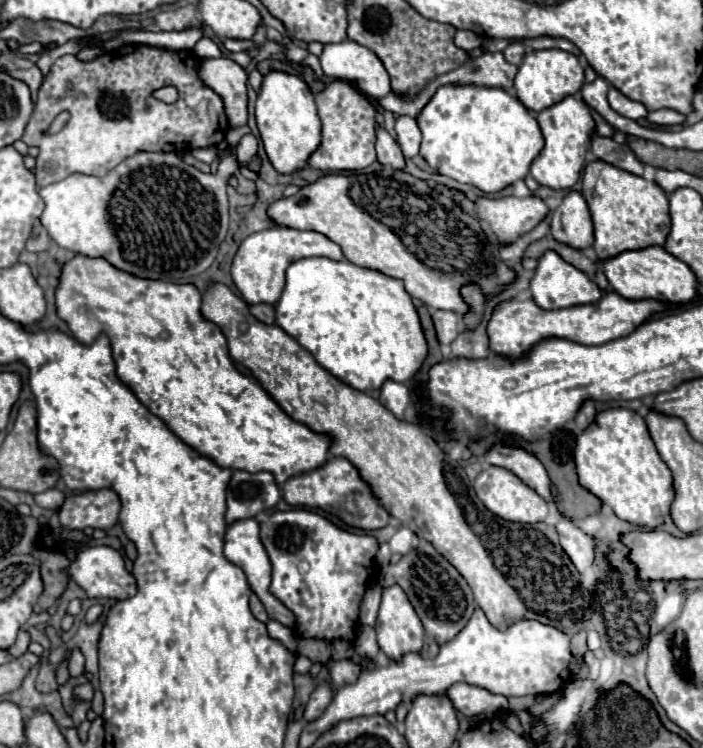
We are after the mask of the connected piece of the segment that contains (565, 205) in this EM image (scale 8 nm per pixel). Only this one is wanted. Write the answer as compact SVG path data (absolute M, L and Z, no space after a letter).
M570 191L550 217L550 233L556 241L584 249L594 243L594 227L588 205L578 191Z

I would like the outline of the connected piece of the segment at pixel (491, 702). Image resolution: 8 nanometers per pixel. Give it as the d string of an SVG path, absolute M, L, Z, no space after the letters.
M458 683L452 685L446 695L454 703L458 711L462 711L466 717L474 717L484 713L486 717L494 717L498 713L504 713L508 709L508 699L502 695L494 695L482 687L470 685L470 683Z

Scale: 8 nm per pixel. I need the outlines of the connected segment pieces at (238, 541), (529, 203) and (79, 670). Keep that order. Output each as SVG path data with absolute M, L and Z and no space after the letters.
M240 519L240 521L234 521L232 525L226 527L226 533L224 533L224 557L238 565L246 577L248 577L248 583L252 587L252 591L260 597L260 601L266 605L266 611L270 613L270 619L276 619L280 621L282 625L290 627L290 629L296 629L296 617L290 609L286 609L270 591L270 559L266 557L266 549L262 549L262 543L260 543L260 537L258 537L258 521L256 519Z
M528 195L524 199L518 197L502 197L502 199L476 199L478 209L474 209L476 217L484 221L498 241L514 241L542 221L548 215L548 207L540 197Z
M72 649L72 655L68 659L68 669L70 669L70 675L72 677L78 677L84 673L84 655L80 653L80 649Z

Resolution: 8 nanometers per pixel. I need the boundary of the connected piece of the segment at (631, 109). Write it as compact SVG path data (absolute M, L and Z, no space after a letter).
M610 87L610 91L608 91L608 101L610 101L610 107L612 107L616 113L620 113L620 115L624 115L624 117L628 117L628 119L640 119L640 117L646 117L646 113L648 113L642 103L628 99L628 97L622 95L616 87Z

